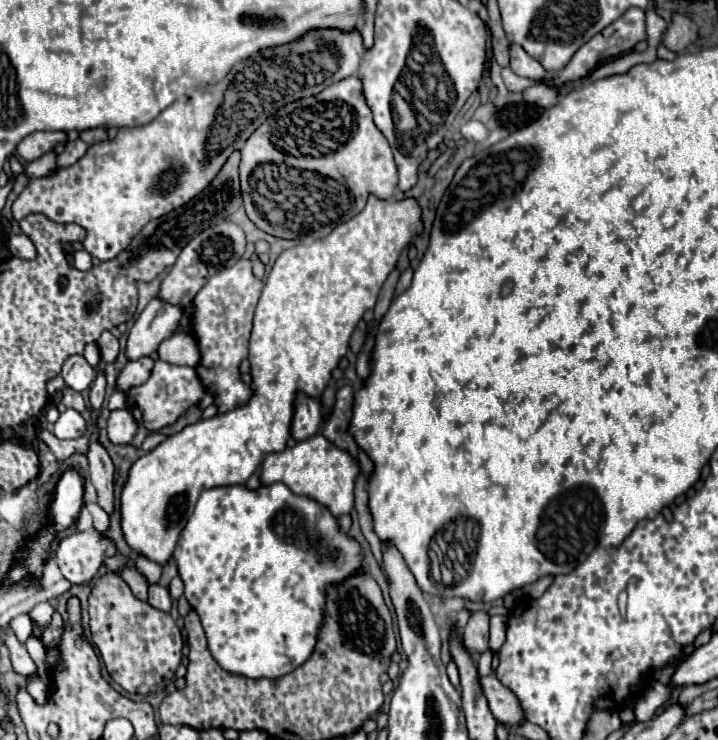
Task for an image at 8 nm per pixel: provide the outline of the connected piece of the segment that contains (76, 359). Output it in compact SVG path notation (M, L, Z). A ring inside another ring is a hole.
M71 355L61 371L61 377L65 379L65 383L75 389L75 391L85 391L91 387L91 383L95 381L97 373L95 369L87 363L87 359L83 355Z

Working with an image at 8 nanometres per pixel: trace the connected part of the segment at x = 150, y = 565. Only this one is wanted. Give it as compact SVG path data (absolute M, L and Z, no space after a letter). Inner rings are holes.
M139 555L137 561L135 561L135 567L147 577L149 583L157 583L159 577L162 575L162 566L151 559L147 559L145 555Z

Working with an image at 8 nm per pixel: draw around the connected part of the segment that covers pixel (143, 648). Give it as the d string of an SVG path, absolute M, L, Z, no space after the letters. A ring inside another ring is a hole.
M115 573L97 579L89 595L89 617L93 645L111 679L129 693L149 695L163 689L181 663L183 639L173 617L139 601L129 585Z

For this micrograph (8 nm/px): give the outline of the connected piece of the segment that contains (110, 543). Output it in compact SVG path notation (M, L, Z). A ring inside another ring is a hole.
M91 527L87 531L65 537L59 543L55 557L59 559L59 567L65 579L69 579L73 585L81 585L89 583L103 565L103 561L107 557L113 557L115 553L115 541Z

